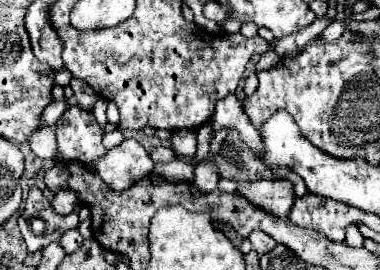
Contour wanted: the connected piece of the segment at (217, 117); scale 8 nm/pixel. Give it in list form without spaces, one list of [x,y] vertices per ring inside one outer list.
[[[230,93],[228,97],[222,97],[222,101],[216,103],[214,109],[214,129],[236,129],[242,135],[242,141],[252,149],[255,153],[262,153],[262,143],[260,143],[260,135],[256,131],[256,127],[248,121],[248,115],[242,111],[242,103],[238,101],[238,97],[234,93]]]

